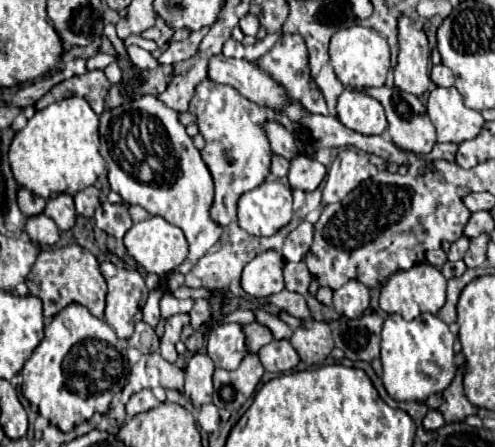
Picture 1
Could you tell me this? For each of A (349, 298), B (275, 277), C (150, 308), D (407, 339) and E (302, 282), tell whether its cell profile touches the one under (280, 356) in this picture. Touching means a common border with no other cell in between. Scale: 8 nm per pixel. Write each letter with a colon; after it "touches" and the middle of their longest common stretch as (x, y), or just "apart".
A: apart
B: apart
C: apart
D: apart
E: apart

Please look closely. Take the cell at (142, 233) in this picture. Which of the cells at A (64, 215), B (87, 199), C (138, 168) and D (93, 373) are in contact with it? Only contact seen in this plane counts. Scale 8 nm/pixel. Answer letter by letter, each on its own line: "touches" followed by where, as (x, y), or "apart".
A: apart
B: apart
C: touches (184, 235)
D: apart

